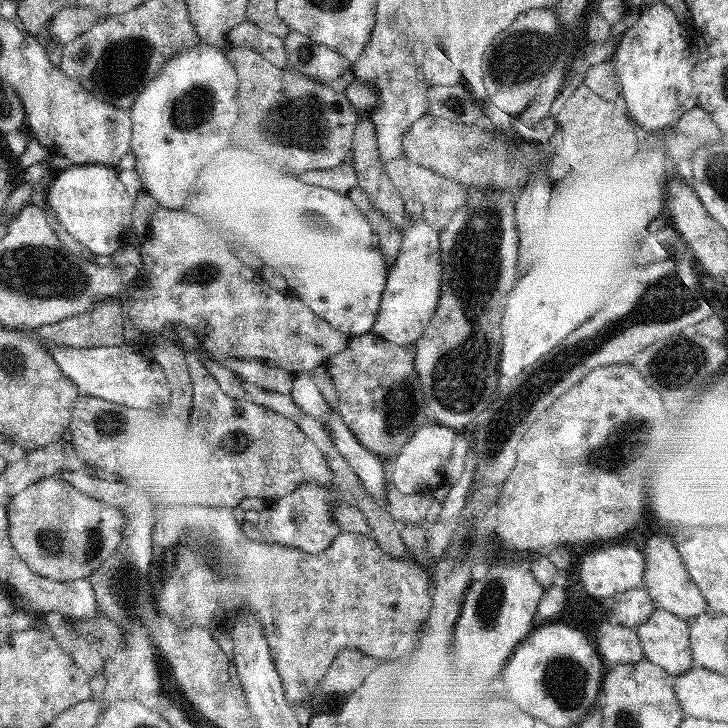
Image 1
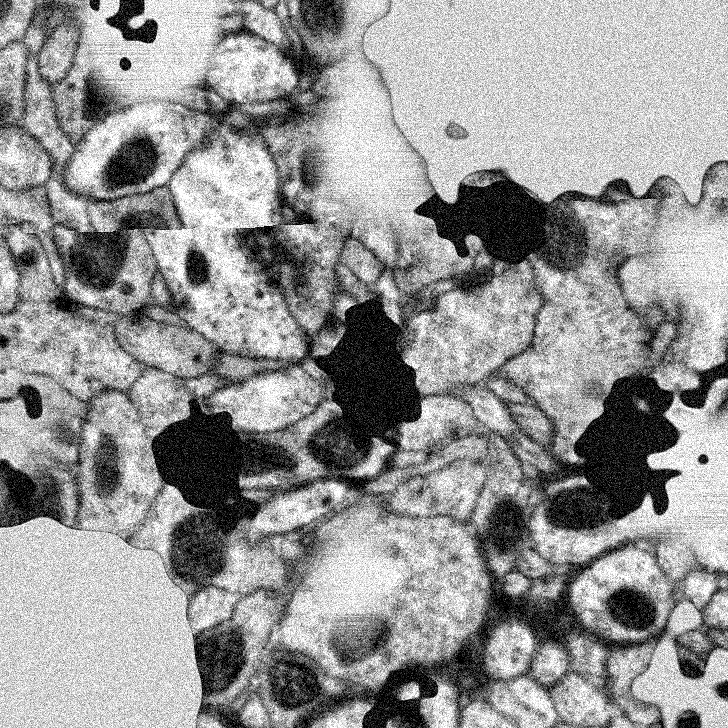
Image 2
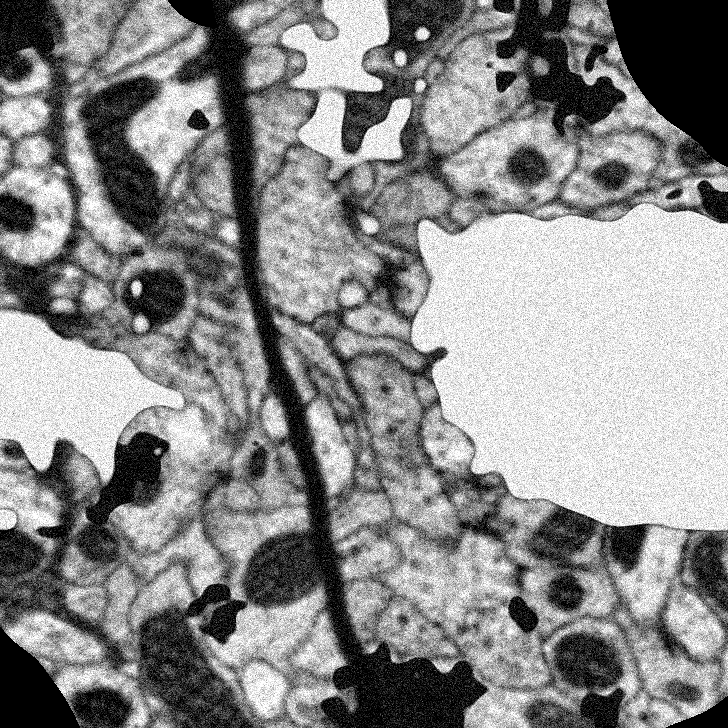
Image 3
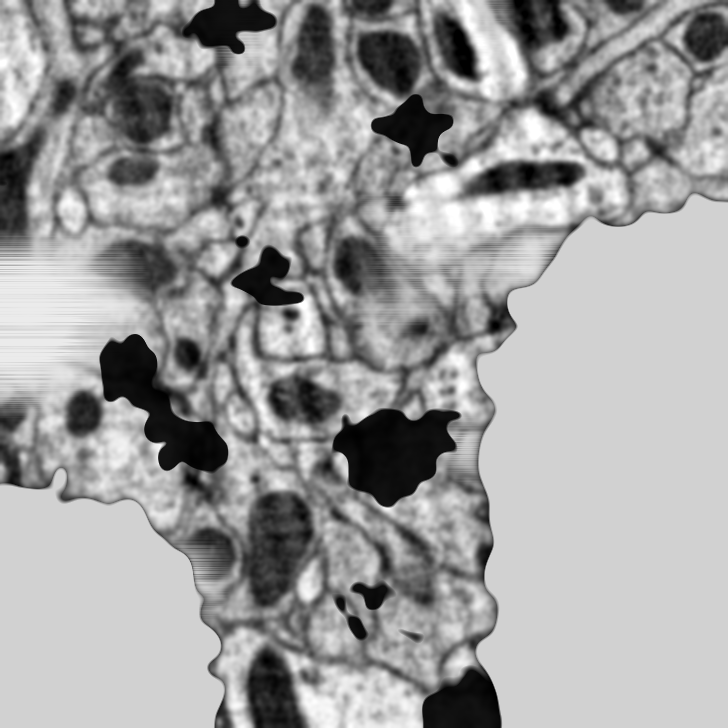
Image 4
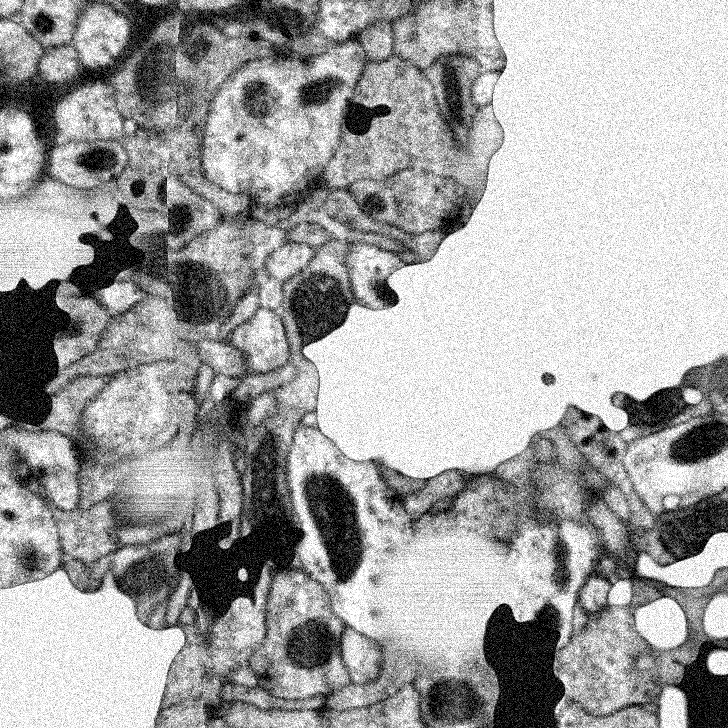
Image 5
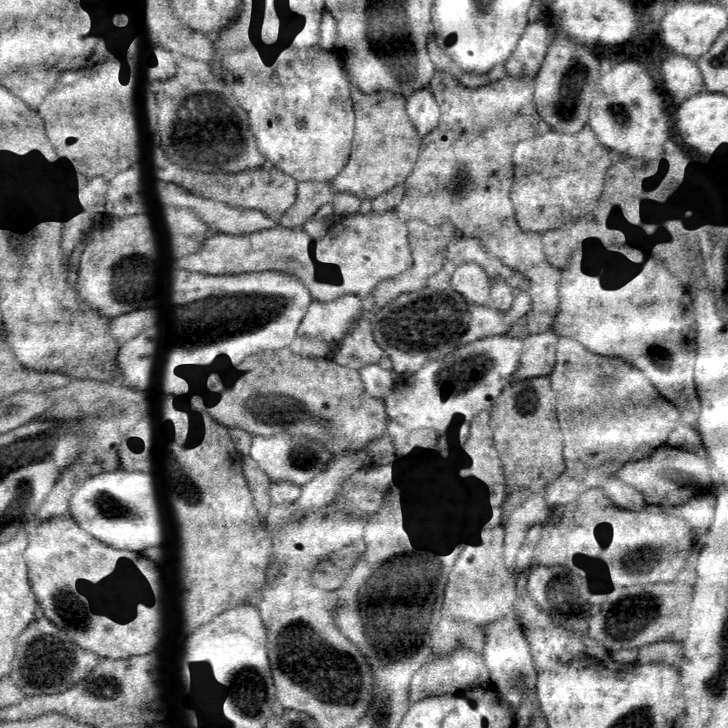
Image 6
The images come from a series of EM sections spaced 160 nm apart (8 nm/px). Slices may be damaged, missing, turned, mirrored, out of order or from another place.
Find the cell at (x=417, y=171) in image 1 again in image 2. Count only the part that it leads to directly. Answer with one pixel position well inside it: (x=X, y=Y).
(x=168, y=412)

